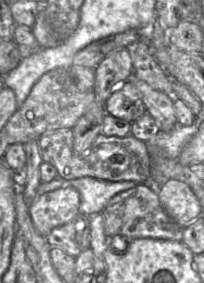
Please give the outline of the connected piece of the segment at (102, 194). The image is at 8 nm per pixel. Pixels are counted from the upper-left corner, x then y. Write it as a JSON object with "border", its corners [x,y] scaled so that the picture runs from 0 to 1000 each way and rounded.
{"border":[[[417,622],[328,636],[309,661],[353,657],[392,686],[392,753],[495,753],[569,686],[642,668],[686,647],[657,640],[520,640]]]}

